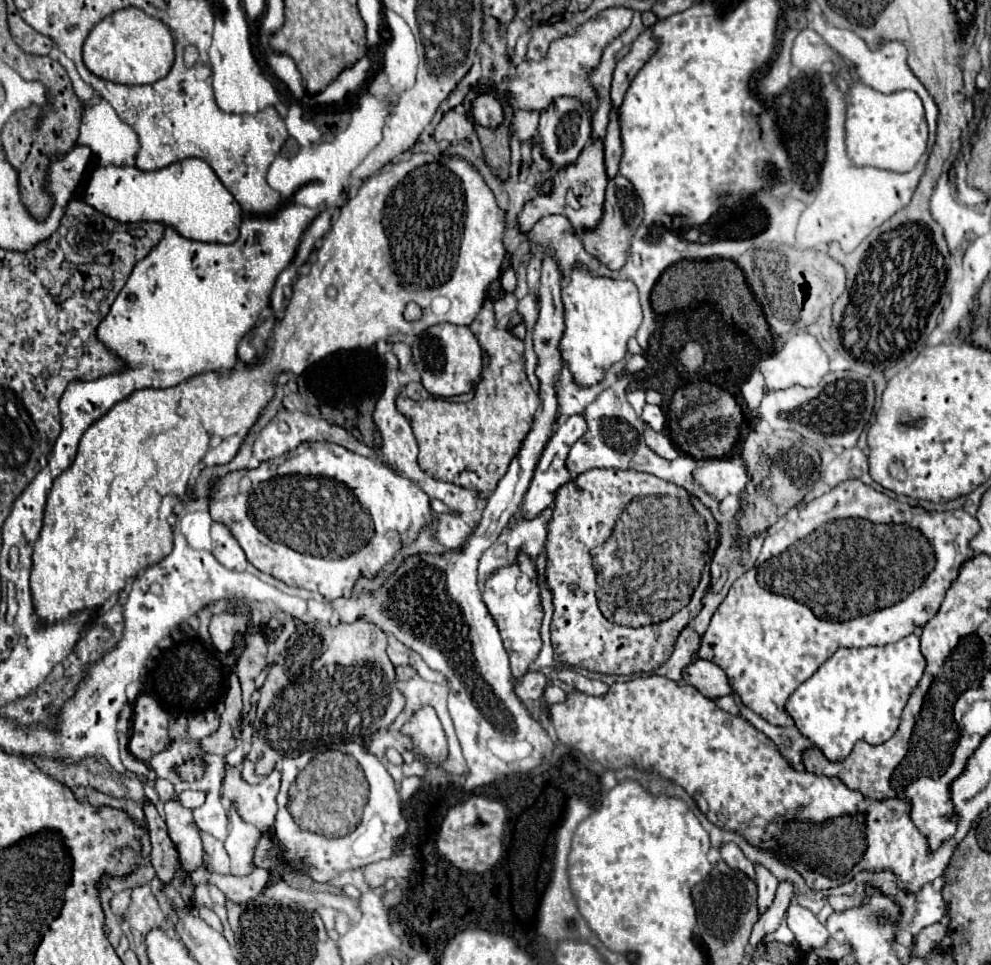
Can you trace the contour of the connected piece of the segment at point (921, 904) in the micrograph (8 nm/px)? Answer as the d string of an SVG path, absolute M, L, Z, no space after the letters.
M939 877L932 883L925 884L915 903L915 917L911 921L911 933L919 933L923 927L929 927L945 917L945 903L941 897L944 878Z

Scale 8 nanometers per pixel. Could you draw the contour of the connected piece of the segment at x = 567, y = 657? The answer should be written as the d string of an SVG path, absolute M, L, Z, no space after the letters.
M591 469L581 473L577 479L561 485L555 493L553 515L547 525L547 567L545 581L547 589L553 595L553 623L551 623L551 641L555 651L555 661L565 667L579 667L603 675L631 675L631 673L651 673L657 671L673 653L673 645L679 633L691 623L691 619L701 611L701 597L710 586L709 565L706 565L699 585L689 601L679 613L669 621L647 625L647 627L619 627L603 617L595 599L595 569L591 565L589 551L599 543L607 541L613 531L613 525L625 505L633 497L643 495L678 495L689 499L695 511L707 525L710 537L709 549L712 551L719 543L717 522L712 513L697 498L692 498L685 489L653 477L651 473L641 471L621 471L621 469Z

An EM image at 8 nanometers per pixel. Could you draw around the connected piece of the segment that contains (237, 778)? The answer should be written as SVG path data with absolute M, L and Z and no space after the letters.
M227 767L223 779L223 797L235 807L239 817L245 823L255 825L259 831L267 833L273 829L277 813L277 791L279 791L281 773L275 769L261 783L249 785L241 781L241 773L235 767Z

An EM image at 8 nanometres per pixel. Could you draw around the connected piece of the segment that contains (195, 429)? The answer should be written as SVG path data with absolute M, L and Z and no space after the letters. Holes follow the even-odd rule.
M413 153L409 161L401 161L397 163L391 171L379 171L375 175L371 175L369 179L365 179L365 183L361 185L357 197L349 199L345 207L339 210L339 217L333 223L329 235L323 239L321 249L317 251L317 261L311 265L309 273L305 277L299 277L297 283L293 285L293 297L285 309L285 317L275 325L273 329L273 347L269 353L263 353L261 357L257 357L257 361L253 365L245 365L243 369L235 369L229 373L217 373L217 371L209 371L209 373L201 373L195 377L189 377L187 381L175 385L175 387L167 387L167 389L137 389L133 391L127 399L119 401L109 413L105 413L99 421L95 421L85 435L81 437L81 445L77 449L77 457L71 463L71 467L67 471L63 471L51 487L49 499L47 499L47 513L45 513L45 521L43 521L43 529L41 535L33 547L33 571L31 571L31 593L33 593L33 601L35 601L35 611L37 615L47 621L61 621L71 617L73 613L87 609L87 607L101 607L107 599L111 599L113 595L117 595L127 579L139 575L143 569L147 569L149 565L161 561L165 555L171 553L173 549L173 529L169 525L169 515L173 513L177 503L187 503L193 499L193 487L197 477L201 475L201 471L205 467L213 467L213 465L225 465L229 463L241 449L249 429L257 423L261 411L267 407L267 403L273 399L275 395L275 383L277 383L277 375L289 371L295 375L301 375L311 363L325 359L331 353L337 351L349 351L349 349L363 349L363 347L373 347L379 339L387 339L395 333L403 333L403 335L421 335L425 329L437 325L437 323L453 323L453 325L471 325L471 321L477 317L485 297L487 297L487 289L493 281L497 281L501 277L501 265L505 259L505 247L503 247L503 231L505 231L505 213L497 207L495 197L491 193L491 189L485 185L483 177L465 161L465 159L457 159L457 157L439 157L435 159L429 153ZM435 297L447 297L449 299L449 311L441 317L435 315L431 309L431 301ZM409 301L415 301L421 309L423 309L423 317L415 323L409 323L403 319L403 311L405 305Z

